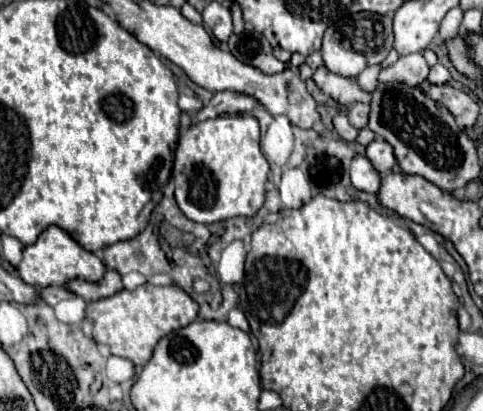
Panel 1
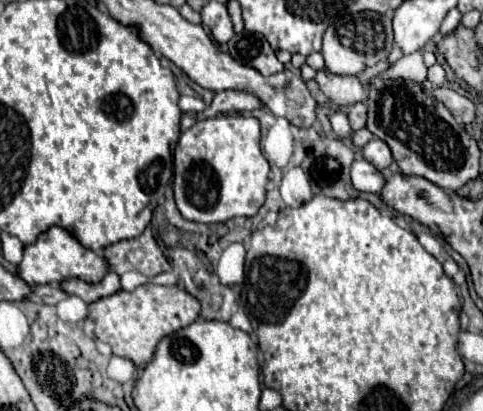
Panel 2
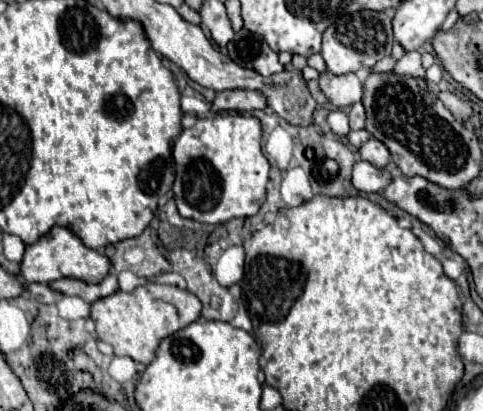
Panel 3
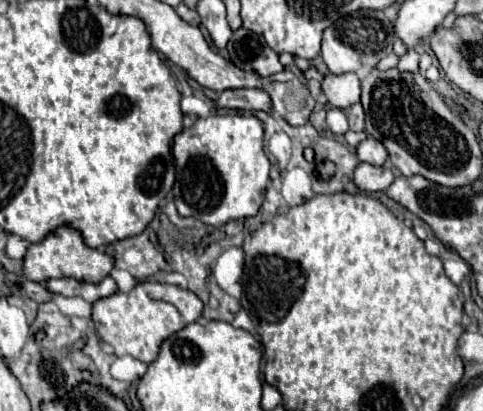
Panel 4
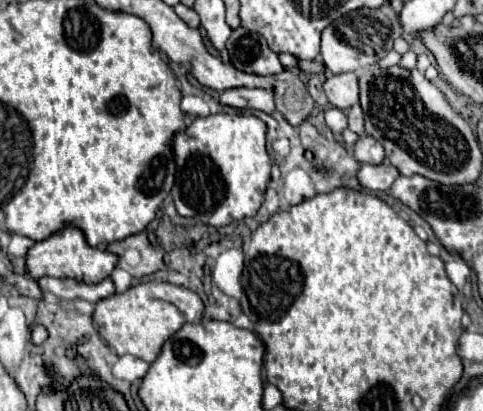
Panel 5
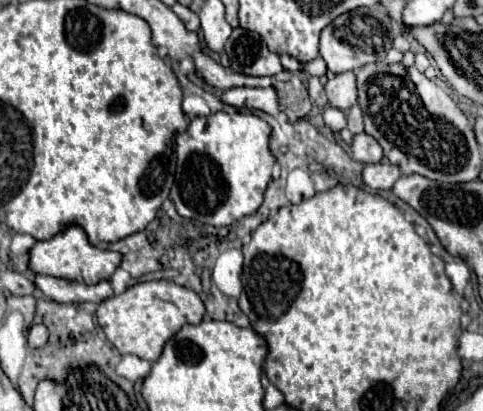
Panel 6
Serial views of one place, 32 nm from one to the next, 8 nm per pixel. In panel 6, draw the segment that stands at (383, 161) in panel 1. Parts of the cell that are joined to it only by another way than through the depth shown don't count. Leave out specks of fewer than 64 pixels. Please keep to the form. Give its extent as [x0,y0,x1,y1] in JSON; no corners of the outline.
[352,134,382,164]

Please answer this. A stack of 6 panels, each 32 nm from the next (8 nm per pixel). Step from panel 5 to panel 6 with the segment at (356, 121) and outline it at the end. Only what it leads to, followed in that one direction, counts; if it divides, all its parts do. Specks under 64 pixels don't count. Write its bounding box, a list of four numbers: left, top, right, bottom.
[348,104,364,134]

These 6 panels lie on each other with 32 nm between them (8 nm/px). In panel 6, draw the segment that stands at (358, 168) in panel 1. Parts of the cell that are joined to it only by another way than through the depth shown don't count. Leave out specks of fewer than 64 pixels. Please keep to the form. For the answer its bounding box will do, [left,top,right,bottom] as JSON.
[362,162,402,190]

